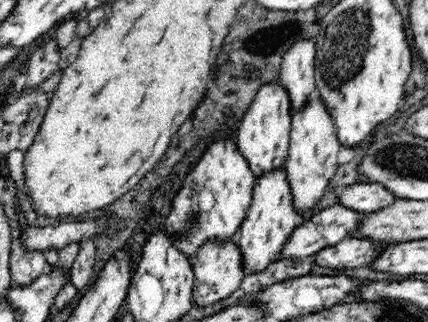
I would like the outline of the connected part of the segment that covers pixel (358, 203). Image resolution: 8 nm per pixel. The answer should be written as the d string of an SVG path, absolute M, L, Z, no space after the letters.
M369 181L341 188L339 196L342 206L364 215L386 209L398 201L398 198L388 190L388 187Z

